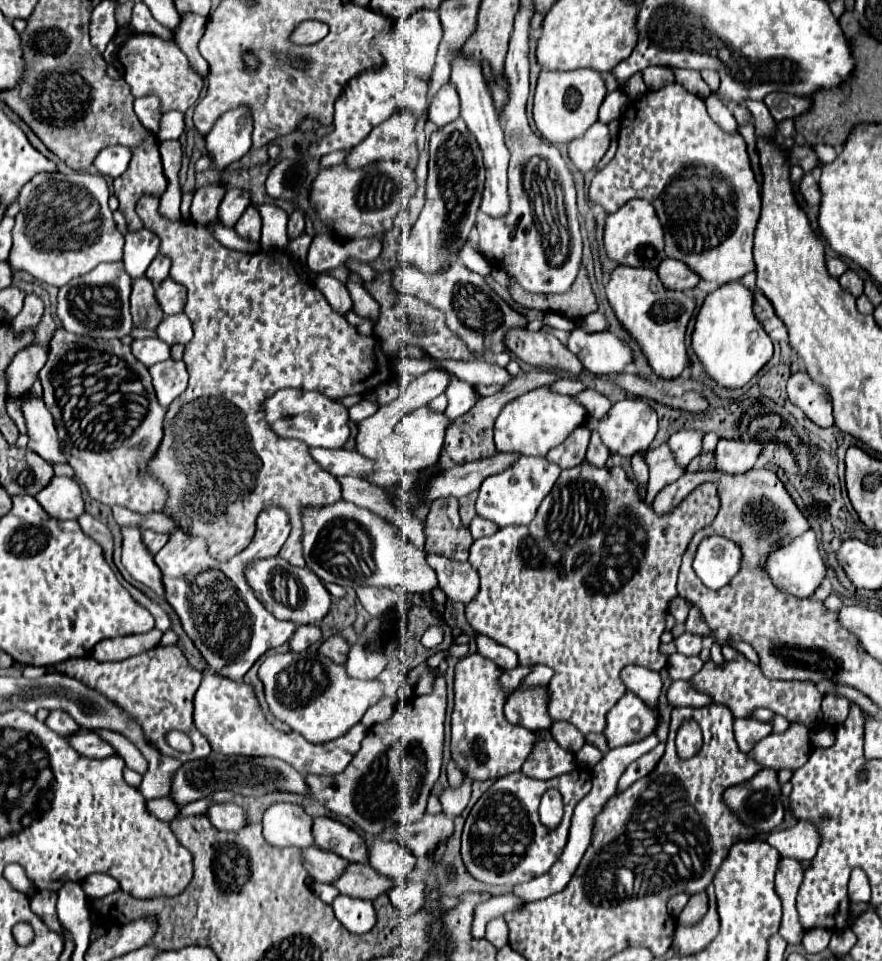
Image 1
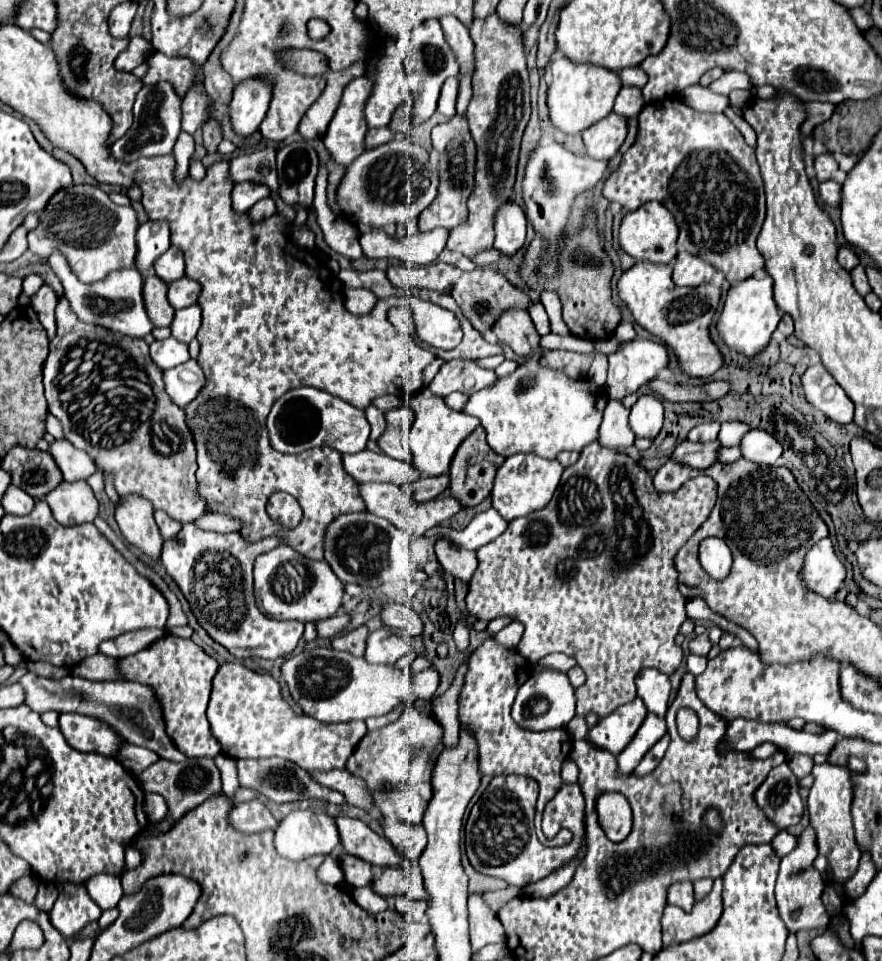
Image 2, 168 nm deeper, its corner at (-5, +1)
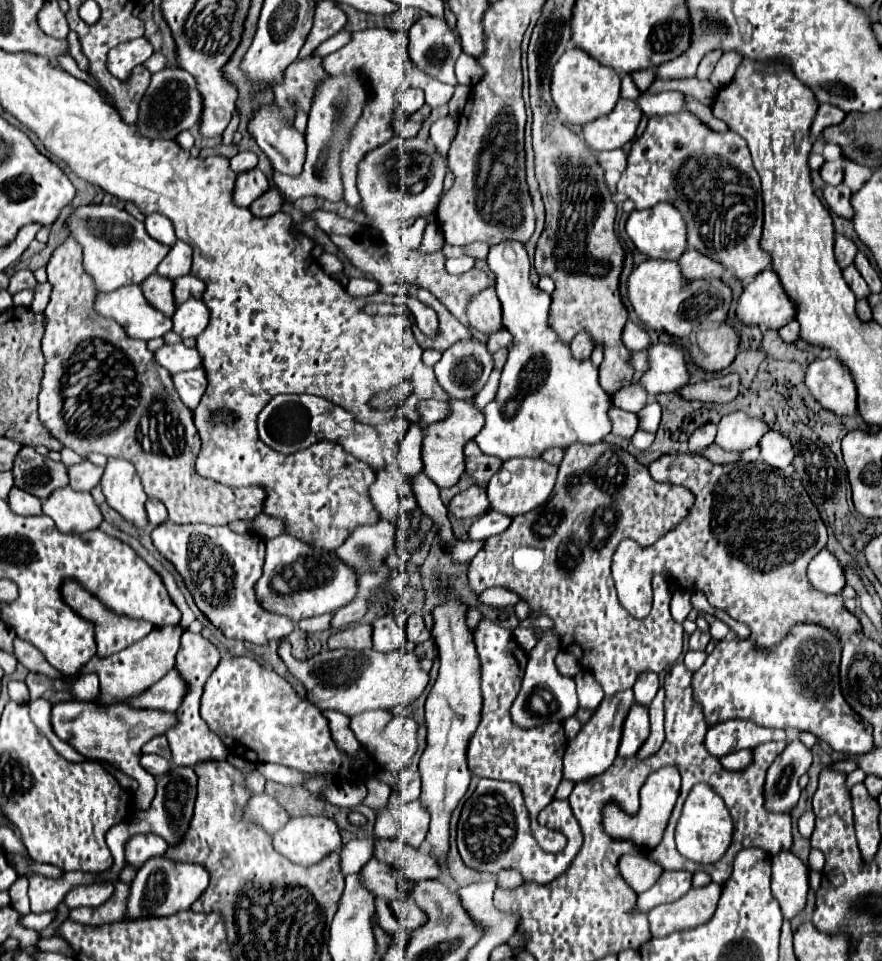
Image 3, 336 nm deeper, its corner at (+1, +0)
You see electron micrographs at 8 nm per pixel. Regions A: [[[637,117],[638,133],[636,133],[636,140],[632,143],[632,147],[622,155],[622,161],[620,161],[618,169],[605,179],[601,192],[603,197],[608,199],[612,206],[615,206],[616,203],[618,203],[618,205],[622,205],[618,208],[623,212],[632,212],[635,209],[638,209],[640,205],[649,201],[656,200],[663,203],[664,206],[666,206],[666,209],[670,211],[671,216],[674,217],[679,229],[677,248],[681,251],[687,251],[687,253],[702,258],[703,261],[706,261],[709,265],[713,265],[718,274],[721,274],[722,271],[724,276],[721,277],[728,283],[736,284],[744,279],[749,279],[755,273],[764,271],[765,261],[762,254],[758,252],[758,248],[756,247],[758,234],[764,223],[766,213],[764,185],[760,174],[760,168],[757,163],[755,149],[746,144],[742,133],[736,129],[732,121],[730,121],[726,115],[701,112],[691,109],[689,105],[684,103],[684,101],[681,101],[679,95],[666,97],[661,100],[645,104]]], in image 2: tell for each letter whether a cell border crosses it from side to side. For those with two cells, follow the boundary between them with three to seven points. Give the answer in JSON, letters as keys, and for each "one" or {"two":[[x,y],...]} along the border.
{"A":"one"}

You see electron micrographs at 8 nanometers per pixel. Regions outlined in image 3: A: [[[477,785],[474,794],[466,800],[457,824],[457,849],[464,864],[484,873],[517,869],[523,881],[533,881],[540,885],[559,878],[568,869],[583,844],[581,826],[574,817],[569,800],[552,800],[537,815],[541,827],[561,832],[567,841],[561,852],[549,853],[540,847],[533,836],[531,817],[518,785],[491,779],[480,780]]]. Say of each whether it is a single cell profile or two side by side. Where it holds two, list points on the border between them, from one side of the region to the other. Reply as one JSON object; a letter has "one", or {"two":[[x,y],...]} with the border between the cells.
{"A":"one"}

